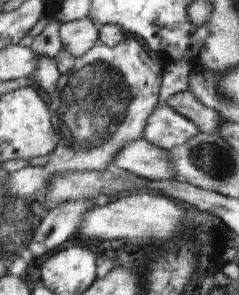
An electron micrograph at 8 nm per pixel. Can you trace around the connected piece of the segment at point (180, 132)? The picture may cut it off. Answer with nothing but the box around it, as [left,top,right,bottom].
[143,103,198,152]

